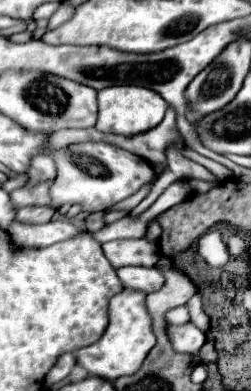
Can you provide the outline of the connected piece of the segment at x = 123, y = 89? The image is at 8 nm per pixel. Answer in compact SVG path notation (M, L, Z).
M114 85L114 87L106 87L102 91L98 91L98 123L96 129L100 133L114 133L114 135L124 135L124 137L132 137L138 133L146 133L152 127L156 127L166 109L168 103L162 101L162 97L146 87L126 87L126 85Z

